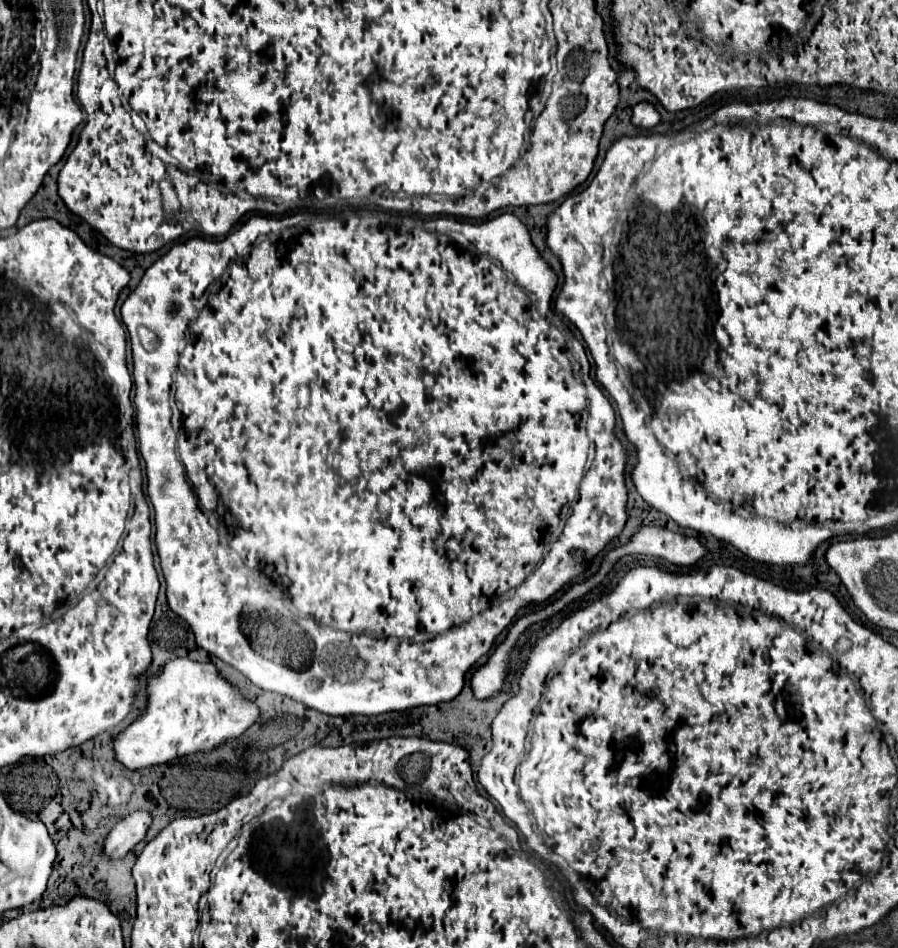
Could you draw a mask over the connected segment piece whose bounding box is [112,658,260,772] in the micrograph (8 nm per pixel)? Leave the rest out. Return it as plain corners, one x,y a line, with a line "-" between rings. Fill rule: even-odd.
174,658
166,662
158,674
148,676
146,694
148,694
148,702
144,712
112,740
116,760
122,762
132,772
140,768
156,766
156,764
166,764
180,756
188,756
196,752
212,752
224,742
240,742
242,734
260,718
260,708
248,698
244,698
234,684
222,678
212,662
194,662
188,658

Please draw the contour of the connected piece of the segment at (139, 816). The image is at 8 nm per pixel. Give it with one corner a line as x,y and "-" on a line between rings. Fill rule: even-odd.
134,812
120,820
104,840
104,856
116,860
126,856
146,834
152,818
146,812

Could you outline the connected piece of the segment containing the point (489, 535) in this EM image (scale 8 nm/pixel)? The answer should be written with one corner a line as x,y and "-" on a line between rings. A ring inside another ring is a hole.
352,210
352,212
348,212
348,214
344,214
344,216
342,216
342,214
340,214
340,216
338,216
338,215
335,215
335,214
328,214
328,213
324,213
324,212
307,212
307,211
306,211
306,212
300,212
300,213
298,213
298,214
294,214
294,215
293,215
293,216
282,216
282,218
274,218
274,216
272,216
272,218
268,218
268,216
250,216
250,218
248,218
248,220
246,220
246,222
244,222
244,224
242,224
242,226
240,226
240,228
236,228
236,230
234,230
234,232
230,232
230,234
228,234
228,236
224,236
224,238
216,238
216,240
204,240
204,238
190,238
190,240
186,240
186,242
182,242
182,244
174,244
174,246
172,246
172,248
170,248
170,250
168,250
168,252
166,252
166,254
164,254
164,256
162,256
162,258
158,258
158,260
156,260
156,262
154,262
154,264
152,264
152,266
150,266
150,268
148,268
148,270
146,270
146,274
144,274
144,278
142,278
142,280
140,280
140,284
138,284
138,286
136,286
136,290
132,290
132,292
130,292
130,296
128,296
128,298
126,298
126,300
124,300
124,304
122,304
122,306
121,306
121,308
120,308
120,316
121,316
121,321
122,321
122,323
123,323
123,324
124,324
124,325
125,325
125,327
126,327
126,328
128,328
128,334
129,334
129,338
130,338
130,342
131,342
131,349
132,349
132,355
133,355
133,366
134,366
134,380
136,380
136,398
134,398
134,404
136,404
136,430
138,430
138,442
140,442
140,454
142,454
142,458
143,458
143,459
144,459
144,462
145,462
145,463
146,463
146,476
147,476
147,480
148,480
148,488
147,488
147,494
148,494
148,496
150,496
150,502
152,502
152,506
154,506
154,510
156,510
156,548
158,548
158,556
160,556
160,568
162,568
162,572
164,572
164,578
166,578
166,596
168,596
168,604
170,604
170,608
172,608
172,610
174,610
174,612
176,612
176,614
178,614
178,616
180,616
180,618
184,618
184,620
186,620
186,622
188,622
188,626
190,626
190,628
192,628
192,632
194,632
194,636
196,636
196,644
198,644
198,646
200,646
200,648
204,648
204,650
206,650
206,652
210,652
210,654
214,654
214,656
218,656
218,658
220,658
220,660
224,660
224,662
226,662
226,664
230,664
230,666
234,666
234,668
236,668
236,670
238,670
238,672
242,672
242,674
244,674
244,676
246,676
246,678
248,678
248,680
250,680
250,682
252,682
252,684
256,684
256,686
260,686
260,688
262,688
262,690
268,690
268,692
276,692
276,694
282,694
282,696
288,696
288,698
292,698
292,700
298,700
298,702
302,702
302,704
306,704
306,706
310,706
310,708
314,708
314,710
318,710
318,712
324,712
324,714
332,714
332,716
346,716
346,714
364,714
364,716
376,716
376,714
386,714
386,712
398,712
398,710
406,710
406,708
416,708
416,706
426,706
426,704
438,704
438,702
448,702
448,700
452,700
452,698
456,698
456,696
458,696
458,694
460,694
460,690
462,690
462,686
464,686
464,674
466,674
466,672
468,672
468,668
470,668
470,666
472,666
472,664
474,664
474,662
476,662
476,660
478,660
478,658
480,658
480,656
484,656
484,654
486,654
486,652
488,652
488,650
490,650
490,648
492,648
492,642
494,642
494,640
496,640
496,636
498,636
498,634
500,634
500,632
502,632
502,630
506,630
506,628
508,628
508,626
510,626
510,624
512,624
512,622
514,622
514,618
516,618
516,614
518,614
518,610
520,610
520,608
526,608
526,606
528,606
528,604
530,604
530,602
544,602
544,600
548,600
548,598
550,598
550,596
554,596
554,594
556,594
556,592
558,592
558,590
560,590
560,588
562,588
562,586
566,586
566,584
568,584
568,582
570,582
570,580
574,580
574,578
576,578
576,576
580,576
580,574
582,574
582,572
584,572
584,570
586,570
586,566
588,566
588,560
590,560
590,558
594,558
594,556
596,556
596,554
598,554
598,552
600,552
600,550
604,550
604,548
606,548
606,546
608,546
608,544
610,544
610,542
612,542
612,540
614,540
614,538
616,538
616,536
618,536
618,534
620,534
620,532
622,532
622,528
624,528
624,522
626,522
626,494
628,494
628,492
626,492
626,484
624,484
624,468
626,468
626,450
624,450
624,446
622,446
622,444
620,444
620,442
618,442
618,440
616,440
616,438
614,438
614,422
616,422
616,418
614,418
614,410
612,410
612,404
610,404
610,400
608,400
608,398
606,398
606,394
604,394
604,392
602,392
602,388
598,388
598,384
596,384
596,382
594,382
594,380
592,380
592,378
590,378
590,362
588,362
588,358
586,358
586,350
584,350
584,344
582,344
582,341
581,341
581,340
578,340
578,338
577,338
577,337
576,337
576,336
575,336
575,335
574,335
574,334
573,334
573,332
572,332
572,331
571,331
571,330
570,330
570,329
569,329
569,328
568,328
568,326
567,326
567,325
566,325
566,324
565,324
565,323
564,323
564,322
563,322
563,320
562,320
562,318
558,318
558,316
556,316
556,314
554,314
554,312
552,312
552,308
550,308
550,306
552,306
552,302
550,302
550,300
552,300
552,294
554,294
554,290
556,290
556,284
558,284
558,276
556,276
556,272
554,272
554,270
552,270
552,268
550,268
550,266
548,266
548,264
546,264
546,260
544,260
544,258
542,258
542,256
540,256
540,252
538,252
538,248
536,248
536,246
534,246
534,244
532,244
532,238
530,238
530,232
528,232
528,228
526,228
526,226
524,226
524,224
522,224
522,222
520,222
520,220
518,220
518,218
516,218
516,216
514,216
514,214
500,214
500,216
496,216
496,218
490,218
490,220
482,220
482,222
468,222
468,220
457,220
457,218
455,218
455,217
452,217
452,216
451,216
451,217
449,217
449,216
446,216
446,215
438,215
438,217
437,217
437,218
418,218
418,216
398,216
398,214
390,214
390,212
382,212
382,210
372,210
372,212
370,212
370,210
-
189,326
190,326
190,342
188,342
188,344
186,344
186,348
184,348
184,352
182,352
182,347
183,347
183,345
184,345
184,342
183,342
183,338
184,338
184,337
185,337
185,335
186,335
186,334
187,334
187,331
188,331
188,328
189,328
-
176,368
177,368
177,371
176,371
176,375
175,375
175,386
176,386
176,393
175,393
175,403
176,403
176,406
178,406
178,410
179,410
179,413
180,413
180,420
182,420
182,428
180,428
180,433
179,433
179,434
178,434
178,450
180,450
180,458
182,458
182,462
184,462
184,468
186,468
186,472
184,472
184,470
182,470
182,462
180,462
180,460
178,460
178,456
176,456
176,432
174,432
174,428
172,428
172,408
170,408
170,384
172,384
172,378
174,378
174,370
176,370
-
560,522
562,522
562,524
564,524
564,526
562,526
562,534
560,534
560,536
558,536
558,532
556,532
556,530
558,530
558,528
560,528
-
552,532
556,532
556,534
554,534
554,536
556,536
556,540
554,540
554,542
552,542
552,544
550,544
550,534
552,534
-
266,612
268,612
268,616
270,616
270,622
268,622
268,624
266,624
266,622
260,622
260,616
262,616
262,618
264,618
264,614
266,614
-
418,634
422,634
422,636
426,636
426,640
424,640
424,642
418,642
418,640
412,640
412,638
414,638
414,636
418,636

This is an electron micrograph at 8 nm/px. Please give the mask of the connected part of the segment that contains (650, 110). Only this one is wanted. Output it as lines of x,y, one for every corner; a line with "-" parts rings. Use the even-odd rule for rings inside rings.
640,102
632,108
632,124
636,128
652,128
660,122
660,114
650,102

